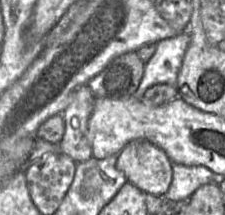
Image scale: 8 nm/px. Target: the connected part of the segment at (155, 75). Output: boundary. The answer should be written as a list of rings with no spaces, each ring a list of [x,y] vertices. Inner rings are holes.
[[[187,31],[159,41],[155,53],[145,64],[143,77],[133,94],[134,97],[142,99],[145,91],[156,84],[176,87],[178,73],[189,43],[190,36]]]

